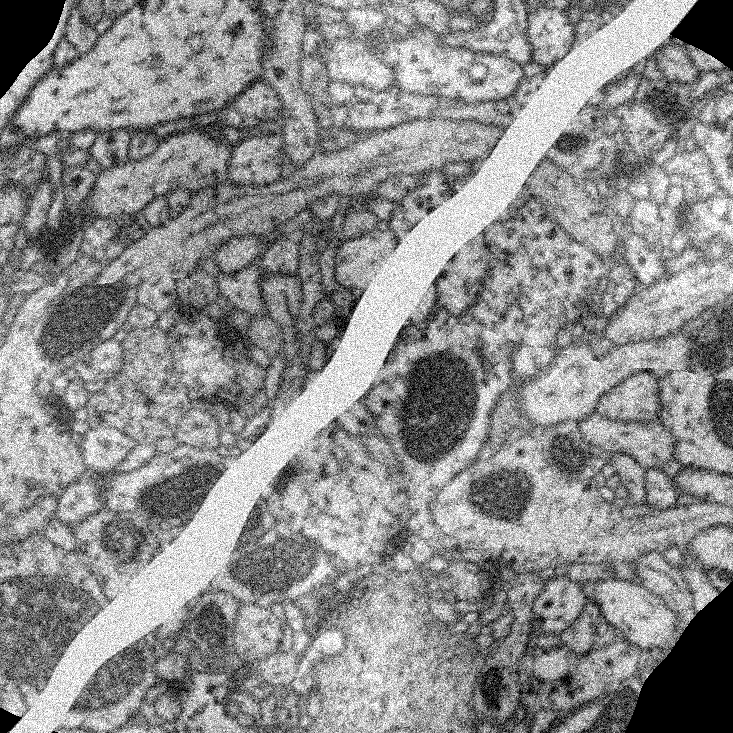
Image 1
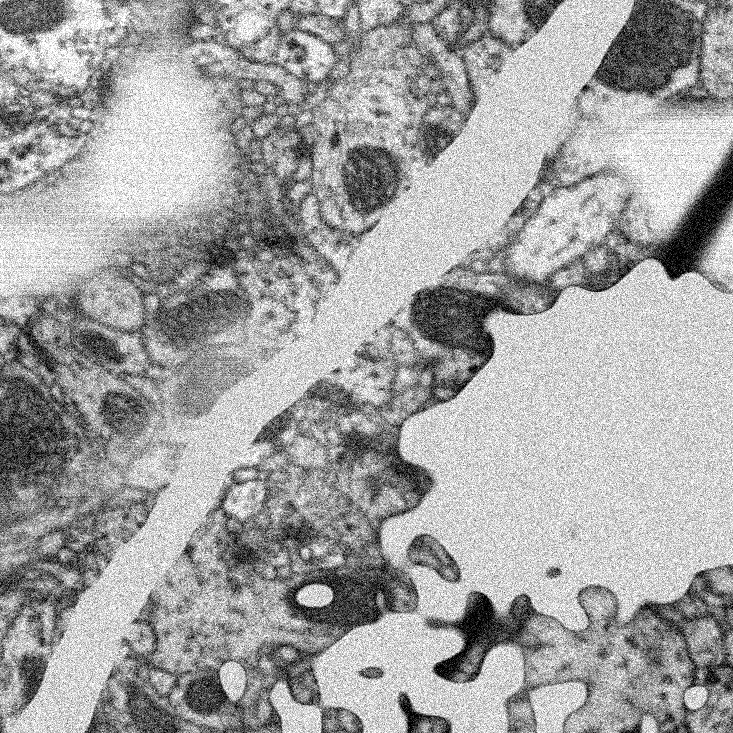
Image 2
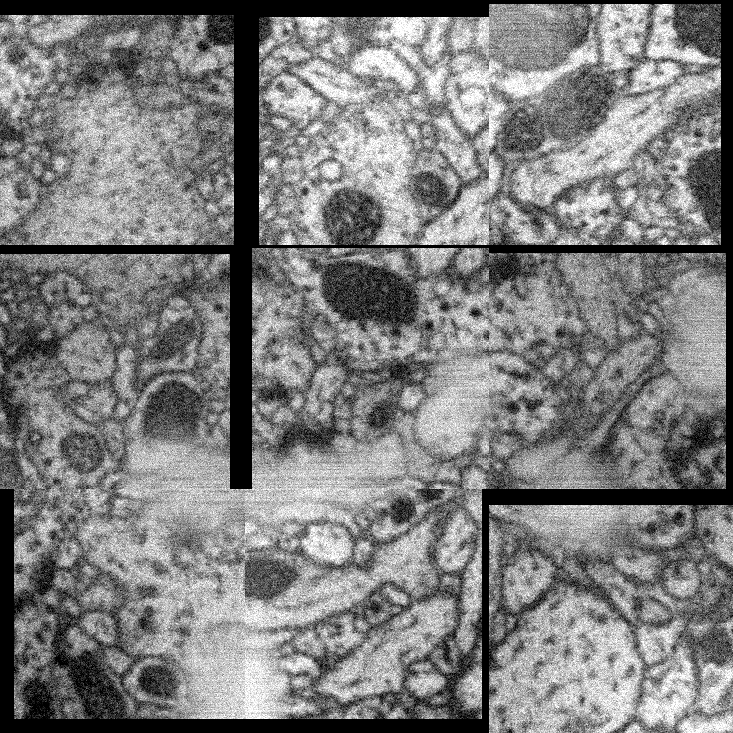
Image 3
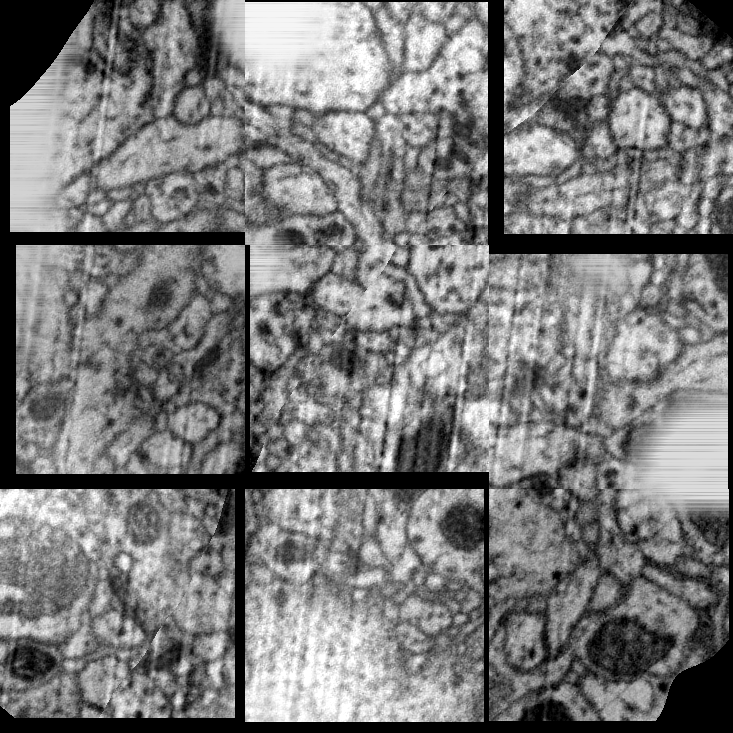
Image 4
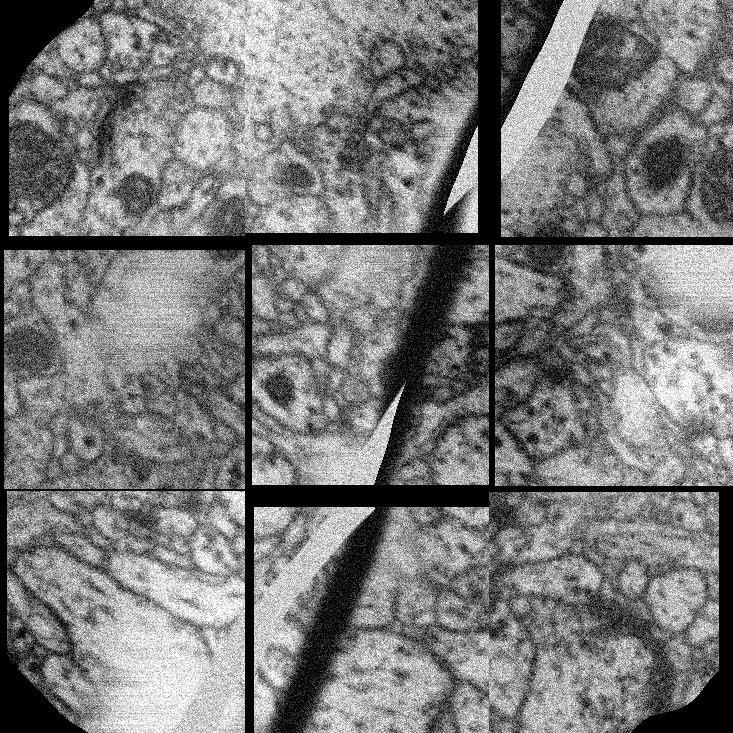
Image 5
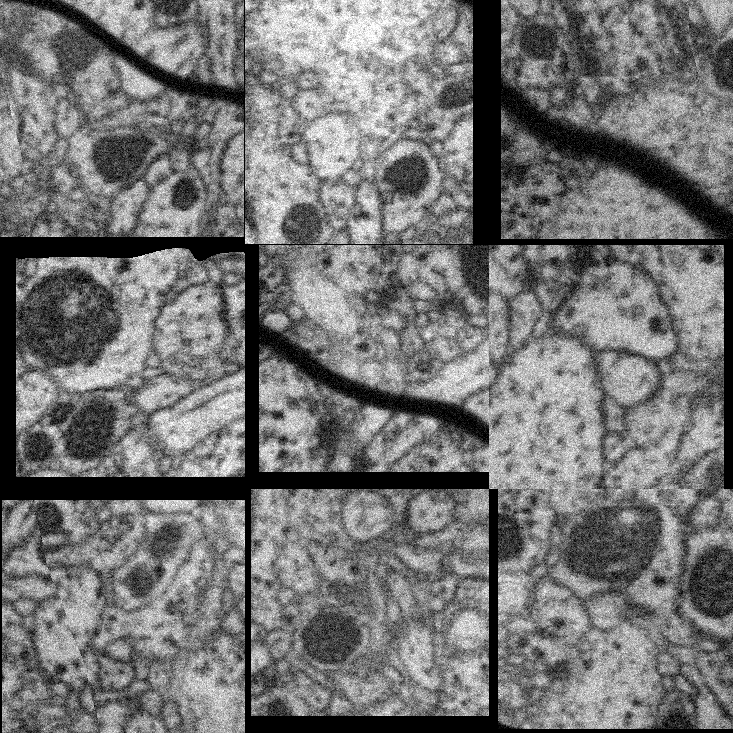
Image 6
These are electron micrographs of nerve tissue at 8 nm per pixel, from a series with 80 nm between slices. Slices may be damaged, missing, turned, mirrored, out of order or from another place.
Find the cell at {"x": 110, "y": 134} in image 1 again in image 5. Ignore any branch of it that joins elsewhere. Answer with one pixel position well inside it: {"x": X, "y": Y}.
{"x": 278, "y": 668}

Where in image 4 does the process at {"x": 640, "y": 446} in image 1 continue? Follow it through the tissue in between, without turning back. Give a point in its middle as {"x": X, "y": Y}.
{"x": 647, "y": 519}

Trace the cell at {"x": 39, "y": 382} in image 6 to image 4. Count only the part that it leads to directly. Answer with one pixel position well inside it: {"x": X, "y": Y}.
{"x": 626, "y": 484}

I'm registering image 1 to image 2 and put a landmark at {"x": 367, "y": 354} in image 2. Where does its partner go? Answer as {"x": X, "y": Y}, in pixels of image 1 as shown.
{"x": 344, "y": 465}

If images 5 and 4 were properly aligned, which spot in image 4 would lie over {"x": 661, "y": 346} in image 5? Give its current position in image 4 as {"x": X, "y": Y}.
{"x": 626, "y": 389}

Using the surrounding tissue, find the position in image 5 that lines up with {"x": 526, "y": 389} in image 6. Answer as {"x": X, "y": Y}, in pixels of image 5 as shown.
{"x": 373, "y": 661}

